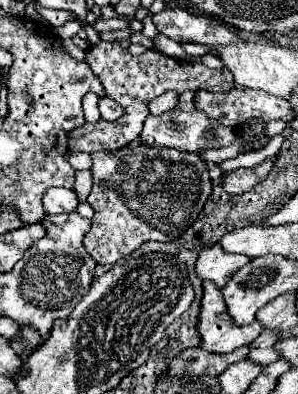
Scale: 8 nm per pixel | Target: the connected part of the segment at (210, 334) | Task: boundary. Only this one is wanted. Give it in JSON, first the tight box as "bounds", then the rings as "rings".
{"bounds":[199,281,263,353],"rings":[[[203,281],[203,301],[199,313],[199,331],[201,331],[201,349],[211,353],[231,353],[237,347],[253,343],[263,325],[253,321],[249,325],[237,327],[231,323],[231,315],[227,315],[227,305],[223,303],[221,289],[215,287],[211,281]]]}

